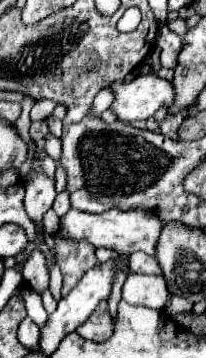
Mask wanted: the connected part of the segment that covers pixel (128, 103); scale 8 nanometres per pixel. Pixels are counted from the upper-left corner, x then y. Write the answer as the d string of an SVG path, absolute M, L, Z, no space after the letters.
M140 74L132 82L112 82L114 102L110 110L122 122L148 120L158 108L172 104L172 84L156 74Z

